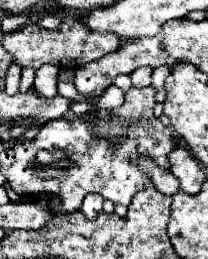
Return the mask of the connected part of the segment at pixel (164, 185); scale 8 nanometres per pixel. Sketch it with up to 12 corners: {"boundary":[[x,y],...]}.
{"boundary":[[136,156],[140,172],[150,176],[158,192],[178,192],[180,186],[170,170],[148,156]]}

